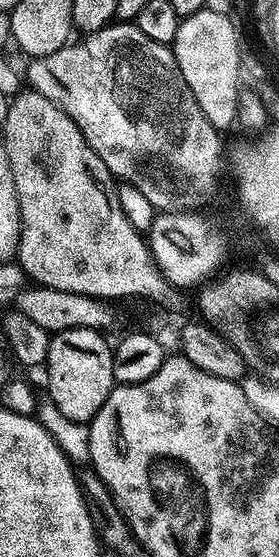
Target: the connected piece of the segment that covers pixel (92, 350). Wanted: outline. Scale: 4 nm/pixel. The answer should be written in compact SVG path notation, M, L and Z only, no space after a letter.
M67 329L65 332L54 334L49 341L49 352L43 364L45 379L49 382L48 402L54 403L63 413L63 417L71 417L76 423L89 423L103 409L103 401L107 401L113 392L113 347L105 340L106 336L100 331L91 329Z

